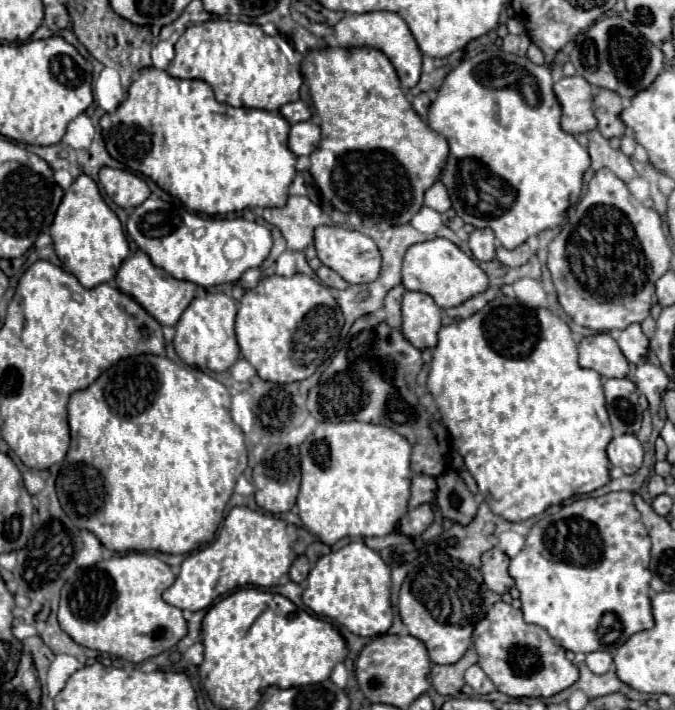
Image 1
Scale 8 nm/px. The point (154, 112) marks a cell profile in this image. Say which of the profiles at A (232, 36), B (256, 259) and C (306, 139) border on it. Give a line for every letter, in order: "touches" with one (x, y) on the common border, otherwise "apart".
A: touches (215, 96)
B: touches (193, 211)
C: touches (287, 143)

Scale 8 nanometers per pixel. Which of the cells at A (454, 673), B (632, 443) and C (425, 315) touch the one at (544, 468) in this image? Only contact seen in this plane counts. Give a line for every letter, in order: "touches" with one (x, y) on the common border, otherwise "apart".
A: apart
B: touches (607, 454)
C: touches (437, 336)

